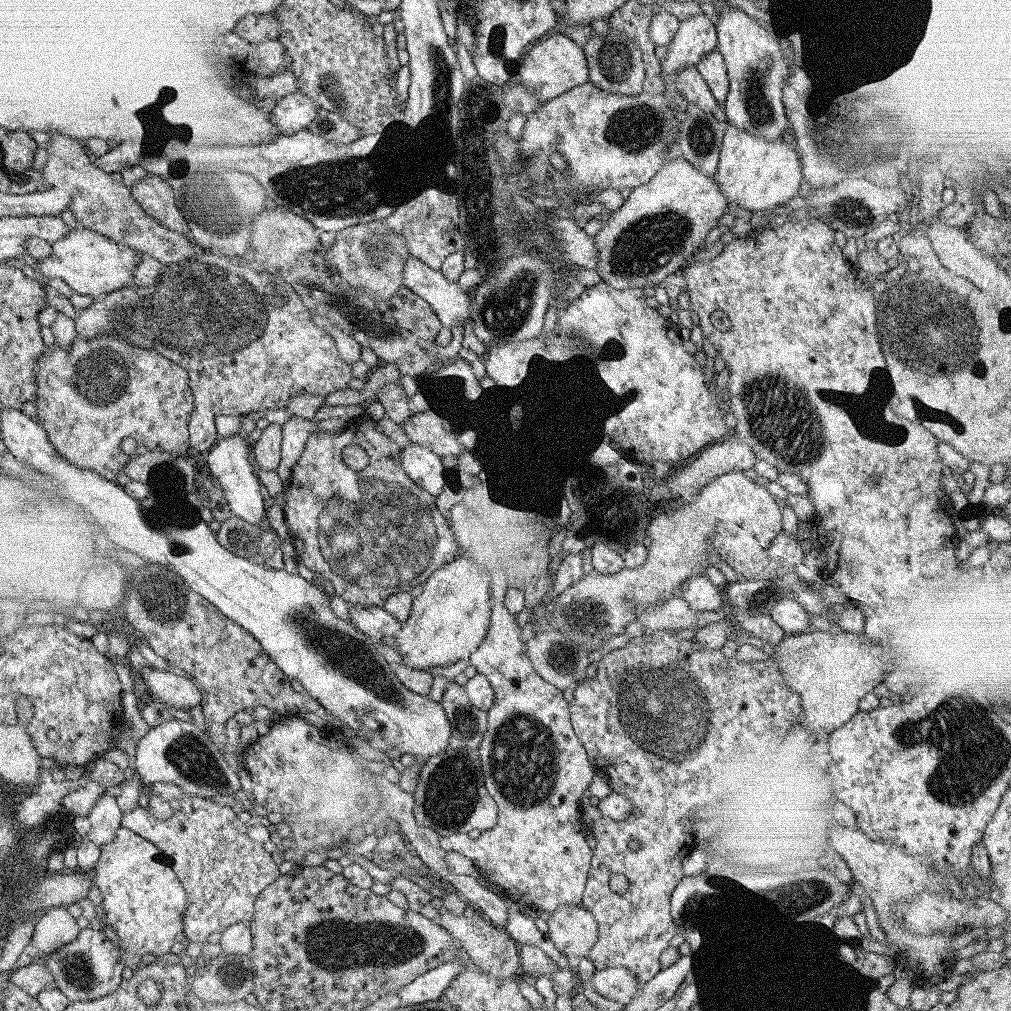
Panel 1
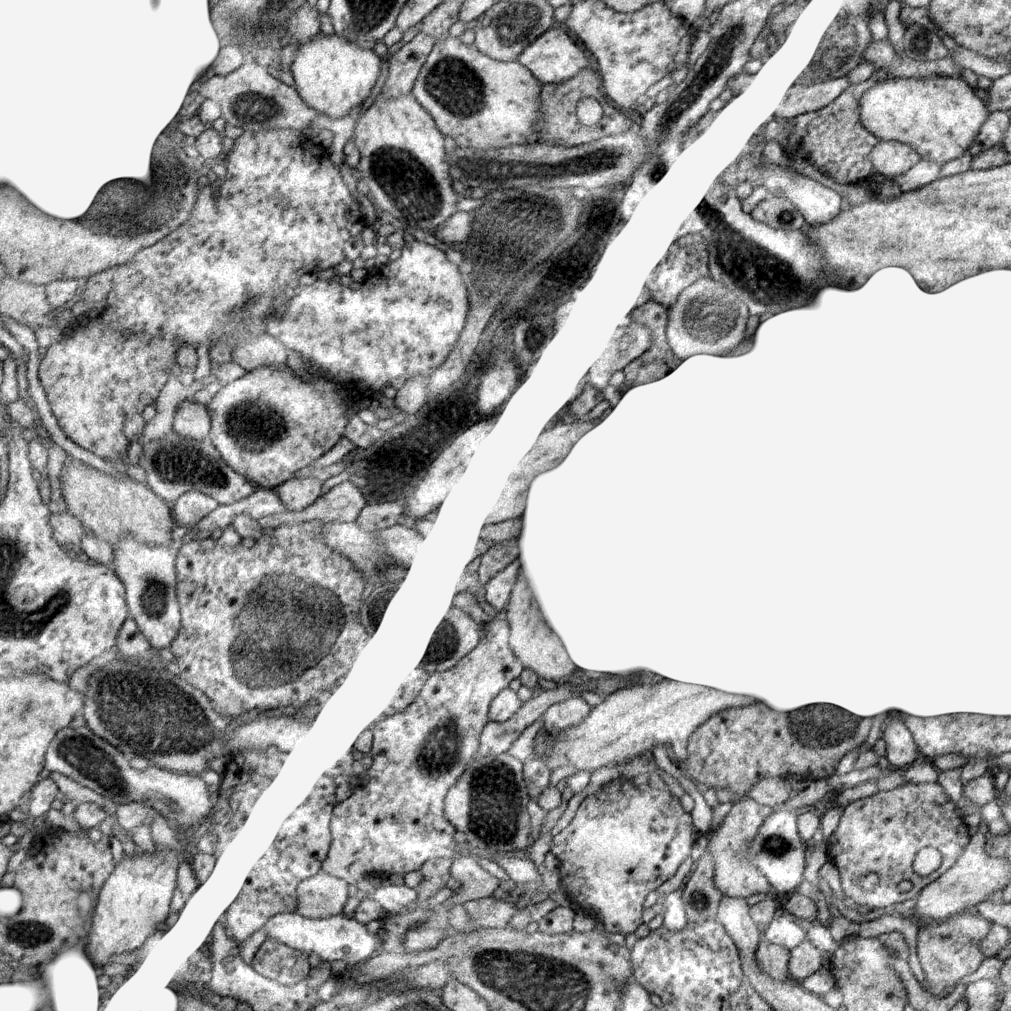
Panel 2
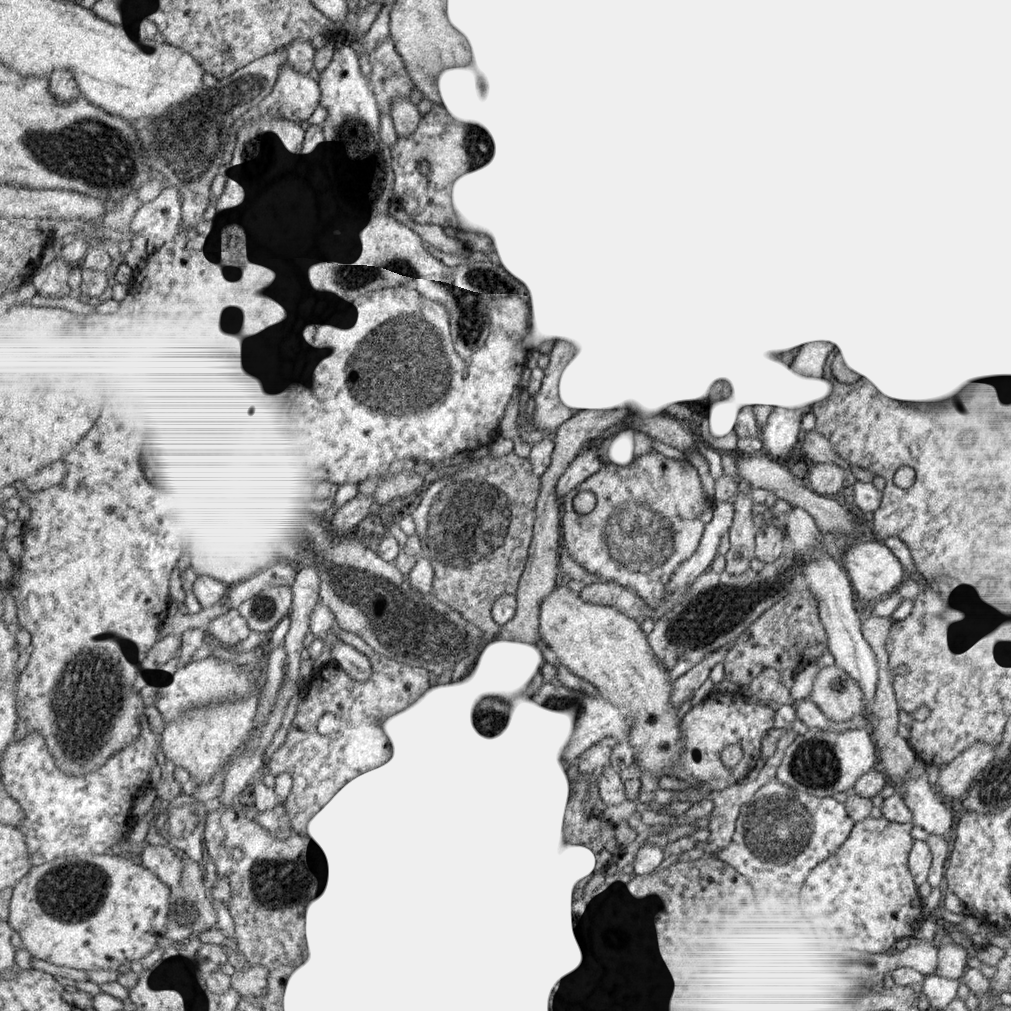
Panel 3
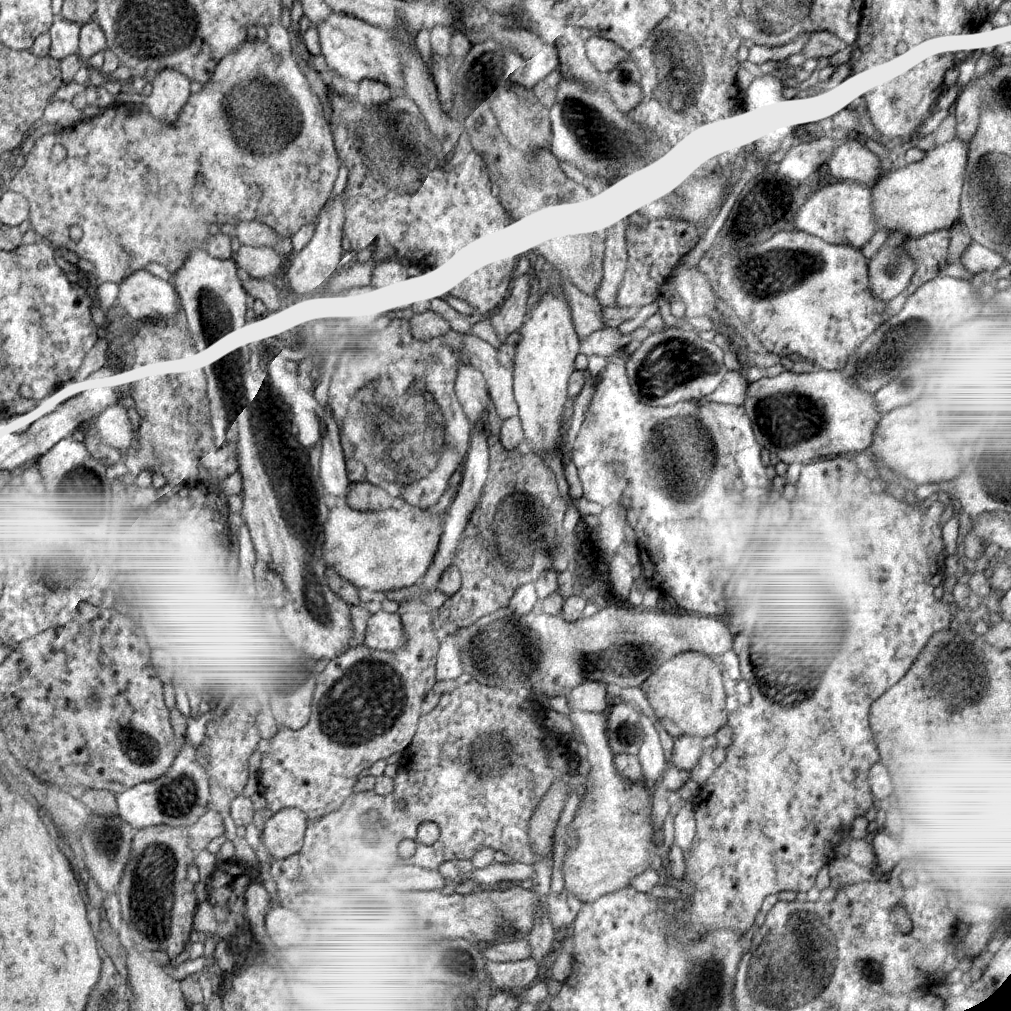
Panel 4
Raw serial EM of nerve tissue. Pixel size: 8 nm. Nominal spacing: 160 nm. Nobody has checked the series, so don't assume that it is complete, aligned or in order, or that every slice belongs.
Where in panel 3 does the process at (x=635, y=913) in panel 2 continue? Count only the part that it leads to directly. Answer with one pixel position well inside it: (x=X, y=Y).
(x=722, y=720)

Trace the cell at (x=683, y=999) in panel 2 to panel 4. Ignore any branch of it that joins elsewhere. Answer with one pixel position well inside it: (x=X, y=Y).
(x=52, y=567)

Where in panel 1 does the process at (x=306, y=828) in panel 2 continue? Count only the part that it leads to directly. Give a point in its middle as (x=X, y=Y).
(x=681, y=731)

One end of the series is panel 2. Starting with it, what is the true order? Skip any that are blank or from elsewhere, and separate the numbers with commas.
2, 1, 4, 3

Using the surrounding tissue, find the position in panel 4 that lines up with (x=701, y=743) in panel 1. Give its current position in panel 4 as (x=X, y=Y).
(x=504, y=802)

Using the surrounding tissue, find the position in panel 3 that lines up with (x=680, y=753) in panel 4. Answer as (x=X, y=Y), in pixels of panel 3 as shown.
(x=205, y=581)

